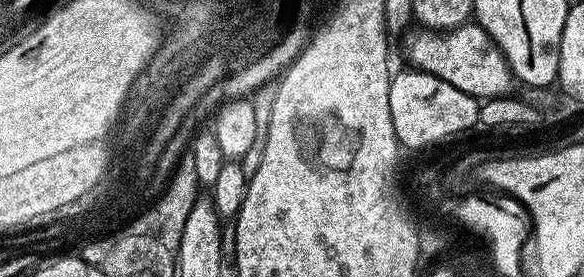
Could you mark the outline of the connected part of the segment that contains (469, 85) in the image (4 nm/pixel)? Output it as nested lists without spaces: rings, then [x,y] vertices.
[[[466,24],[444,32],[422,29],[420,33],[410,40],[405,50],[410,67],[439,76],[439,80],[447,80],[447,84],[459,88],[459,92],[471,94],[478,100],[499,98],[514,89],[515,79],[509,62],[483,27]]]

